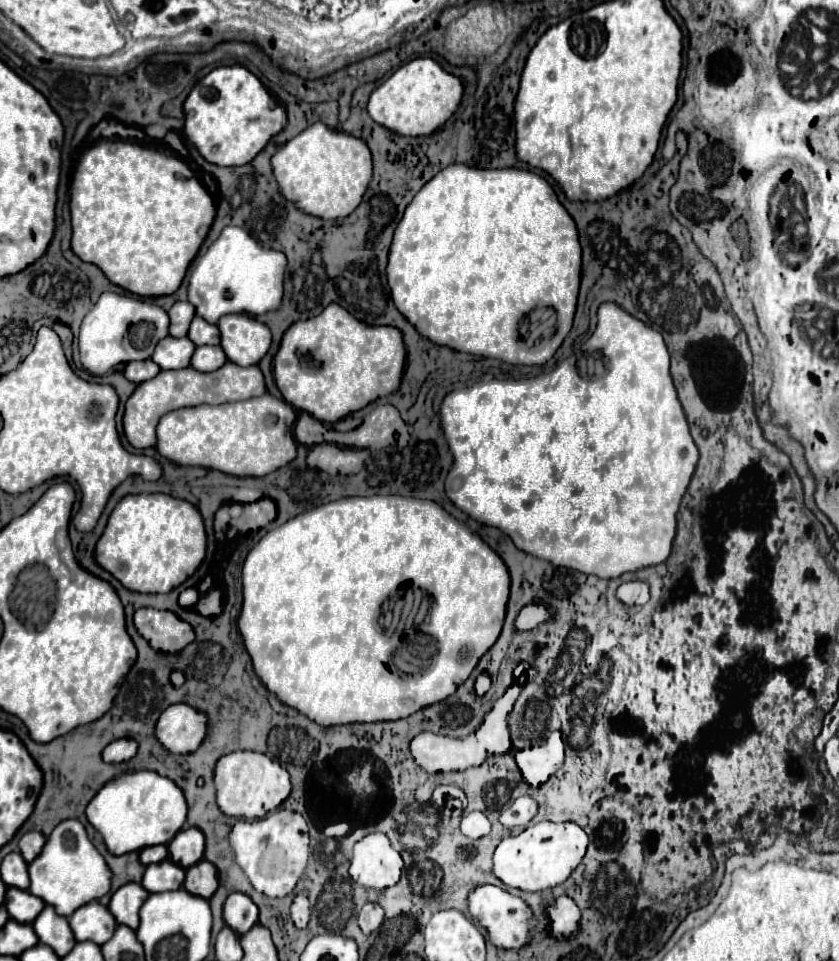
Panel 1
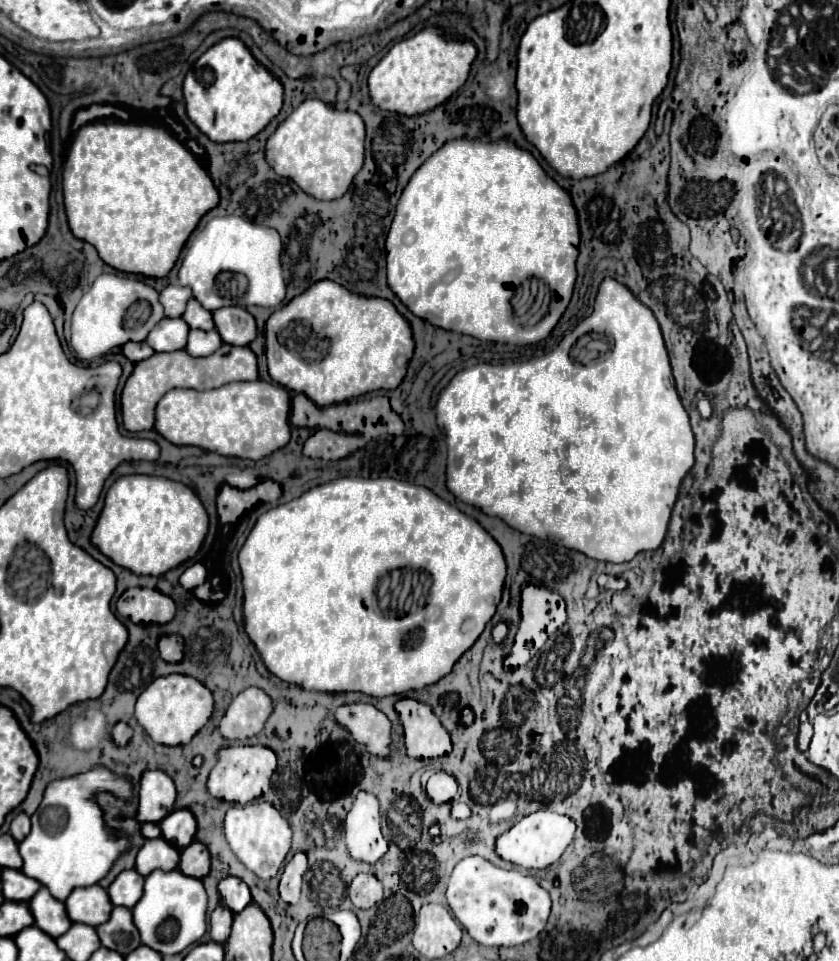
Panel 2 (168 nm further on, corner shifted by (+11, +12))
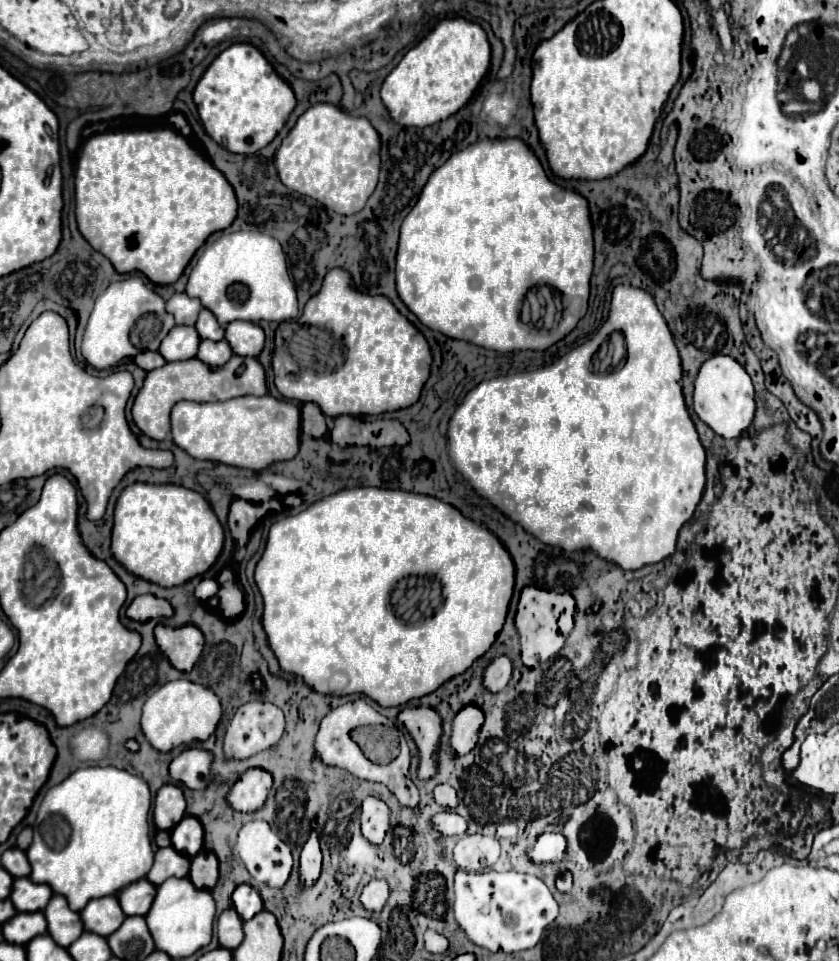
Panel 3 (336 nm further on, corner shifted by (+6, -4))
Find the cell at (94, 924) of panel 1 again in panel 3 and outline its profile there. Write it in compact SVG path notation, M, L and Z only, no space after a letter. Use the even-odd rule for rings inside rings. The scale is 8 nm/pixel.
M104 896L104 898L90 900L86 908L80 912L80 916L82 916L84 928L100 936L110 936L112 932L116 932L126 918L116 896Z

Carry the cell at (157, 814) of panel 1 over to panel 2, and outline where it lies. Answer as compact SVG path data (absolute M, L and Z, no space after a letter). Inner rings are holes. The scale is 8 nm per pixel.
M147 770L139 780L139 804L135 818L143 822L159 824L169 812L173 812L175 804L175 784L161 770Z

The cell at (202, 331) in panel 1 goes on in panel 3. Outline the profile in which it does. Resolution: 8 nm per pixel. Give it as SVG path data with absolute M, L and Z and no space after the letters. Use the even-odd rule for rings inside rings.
M206 308L198 316L196 330L198 330L200 338L208 338L208 340L222 340L224 338L224 328L218 324L216 316Z

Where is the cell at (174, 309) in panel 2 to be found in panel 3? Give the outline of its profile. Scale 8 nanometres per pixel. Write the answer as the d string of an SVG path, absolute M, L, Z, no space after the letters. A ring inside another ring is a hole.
M186 292L174 294L168 302L166 302L166 310L176 318L176 324L196 324L196 318L202 310L202 302L196 298L186 296Z

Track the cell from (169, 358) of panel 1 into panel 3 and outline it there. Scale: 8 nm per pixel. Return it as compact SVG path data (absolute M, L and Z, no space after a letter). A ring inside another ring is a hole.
M174 326L160 344L160 354L166 362L190 360L198 354L200 336L194 326Z

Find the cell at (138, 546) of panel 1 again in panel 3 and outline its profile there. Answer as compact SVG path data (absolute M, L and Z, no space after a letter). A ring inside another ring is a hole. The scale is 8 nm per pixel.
M134 482L126 486L114 508L112 554L132 574L160 586L178 586L194 576L204 574L220 556L224 546L224 528L218 522L208 500L184 486L176 484L144 484Z

